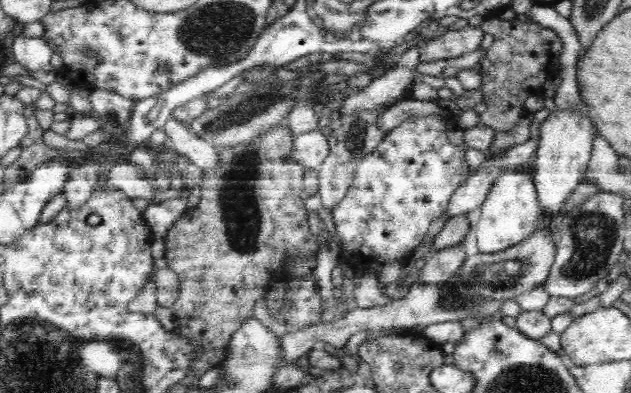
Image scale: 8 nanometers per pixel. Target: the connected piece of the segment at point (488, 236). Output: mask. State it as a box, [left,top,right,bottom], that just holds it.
[472,169,542,254]

